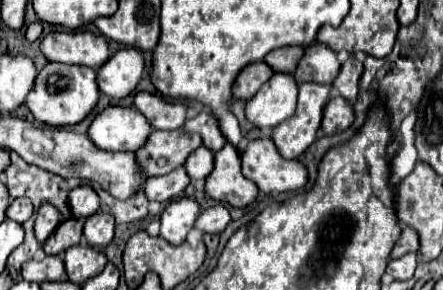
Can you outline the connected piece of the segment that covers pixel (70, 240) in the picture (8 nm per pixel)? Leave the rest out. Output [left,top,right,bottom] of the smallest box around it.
[43,219,83,255]

